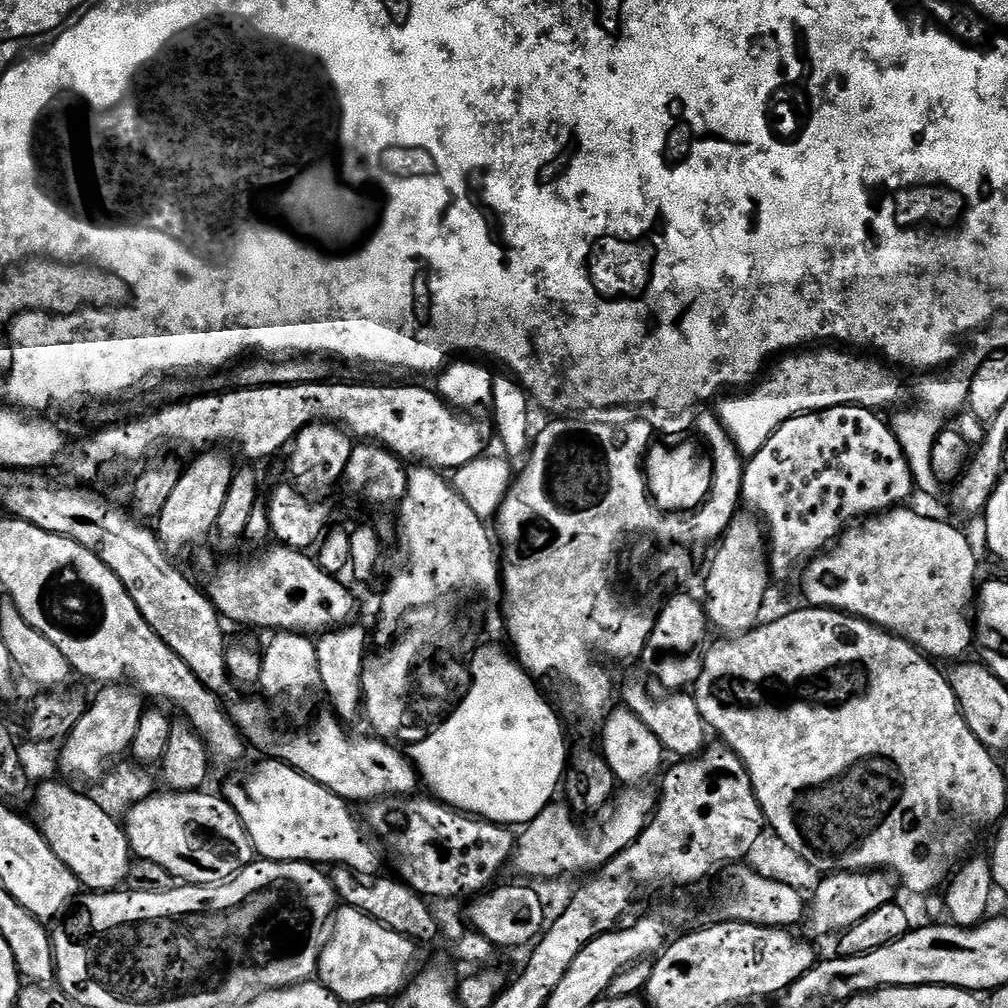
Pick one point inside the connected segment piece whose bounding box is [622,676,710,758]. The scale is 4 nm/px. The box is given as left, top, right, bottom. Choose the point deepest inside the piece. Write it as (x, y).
(674, 716)

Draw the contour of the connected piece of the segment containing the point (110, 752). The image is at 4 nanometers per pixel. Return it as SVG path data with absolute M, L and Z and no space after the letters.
M113 682L99 689L101 692L97 696L91 697L86 714L82 714L82 718L78 718L78 722L74 726L74 730L63 741L59 752L59 767L65 772L77 772L80 776L94 776L100 778L105 775L106 769L117 758L123 757L134 742L134 734L142 731L140 719L144 716L144 704L141 693L135 687L129 686L124 682Z

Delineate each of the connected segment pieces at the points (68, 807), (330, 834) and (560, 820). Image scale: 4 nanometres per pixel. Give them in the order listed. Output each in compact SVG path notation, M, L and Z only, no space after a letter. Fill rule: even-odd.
M47 779L39 785L36 792L36 816L34 823L40 833L46 838L50 850L62 858L77 880L85 889L94 892L110 892L121 887L120 884L128 876L128 863L134 857L128 847L128 833L124 831L123 823L117 817L106 814L97 803L92 802L90 795L84 792L75 792L68 784L59 784L59 779Z
M271 758L261 759L262 762L258 763L256 766L250 768L235 769L235 772L224 784L224 789L222 789L222 795L228 804L239 814L239 818L243 823L245 830L248 832L248 836L251 839L252 847L255 850L255 853L265 860L274 860L274 861L303 861L304 863L315 863L323 864L326 862L330 864L329 866L347 866L352 871L357 874L376 874L381 870L380 868L380 856L376 853L376 848L371 844L370 841L364 837L365 829L362 827L360 829L360 824L356 821L356 816L351 812L349 801L342 799L338 794L334 794L331 790L318 782L314 782L313 779L302 774L294 767L290 767L289 764L281 762L281 760L273 760Z
M567 803L547 804L533 820L523 825L510 857L511 867L516 867L524 876L537 876L540 880L552 880L567 872L588 868L592 860L584 849L584 832L572 821L573 809ZM565 804L565 805L564 805Z

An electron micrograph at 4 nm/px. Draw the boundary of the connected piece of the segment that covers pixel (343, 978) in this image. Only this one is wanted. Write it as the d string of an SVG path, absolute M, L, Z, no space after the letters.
M341 905L334 914L320 955L319 983L330 989L342 1003L352 1006L358 1006L362 1001L393 997L409 983L413 975L416 946L412 938L394 931L370 914Z

